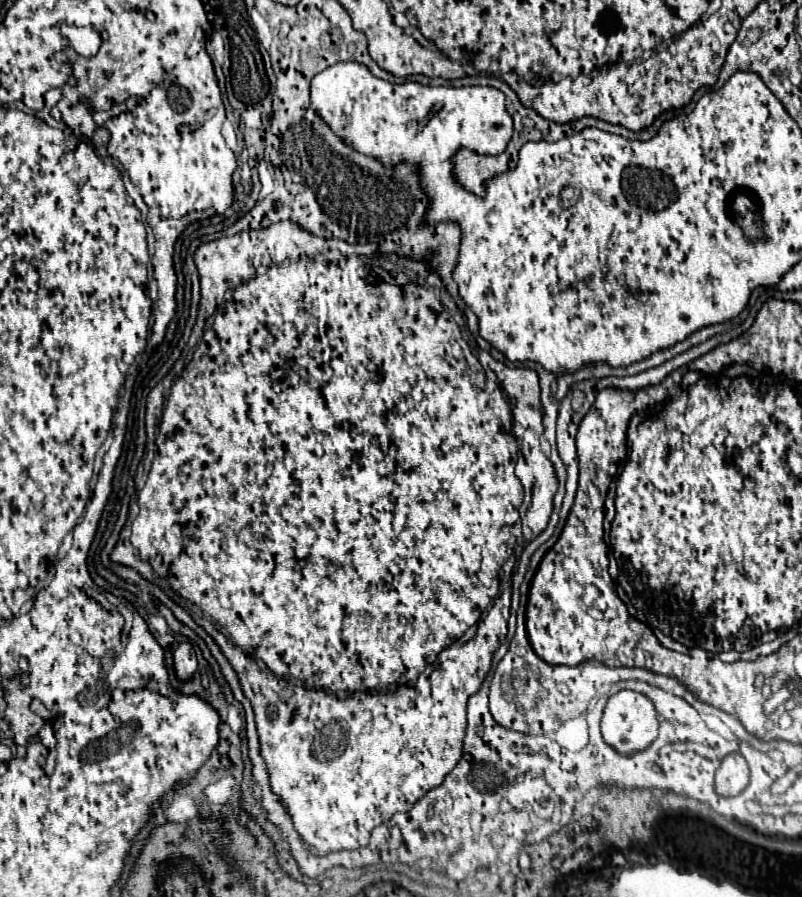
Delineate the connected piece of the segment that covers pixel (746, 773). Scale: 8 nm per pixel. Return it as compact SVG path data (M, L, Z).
M728 754L716 772L716 790L722 796L740 794L750 780L750 770L740 754Z

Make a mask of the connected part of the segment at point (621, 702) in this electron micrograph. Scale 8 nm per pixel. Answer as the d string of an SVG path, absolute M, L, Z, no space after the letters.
M620 690L612 694L606 702L604 714L602 714L602 738L614 746L622 754L632 754L636 750L642 750L650 746L650 742L658 736L658 718L656 710L650 698L646 698L640 692L632 690Z

